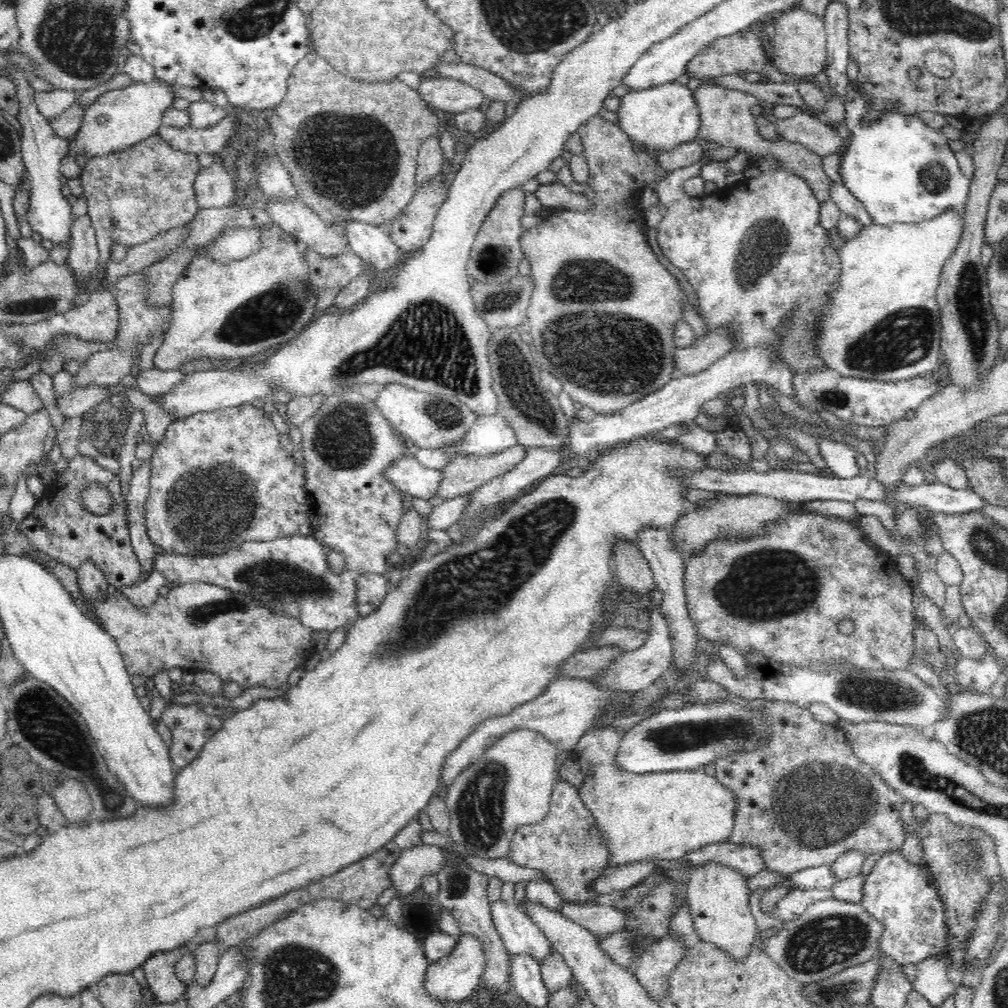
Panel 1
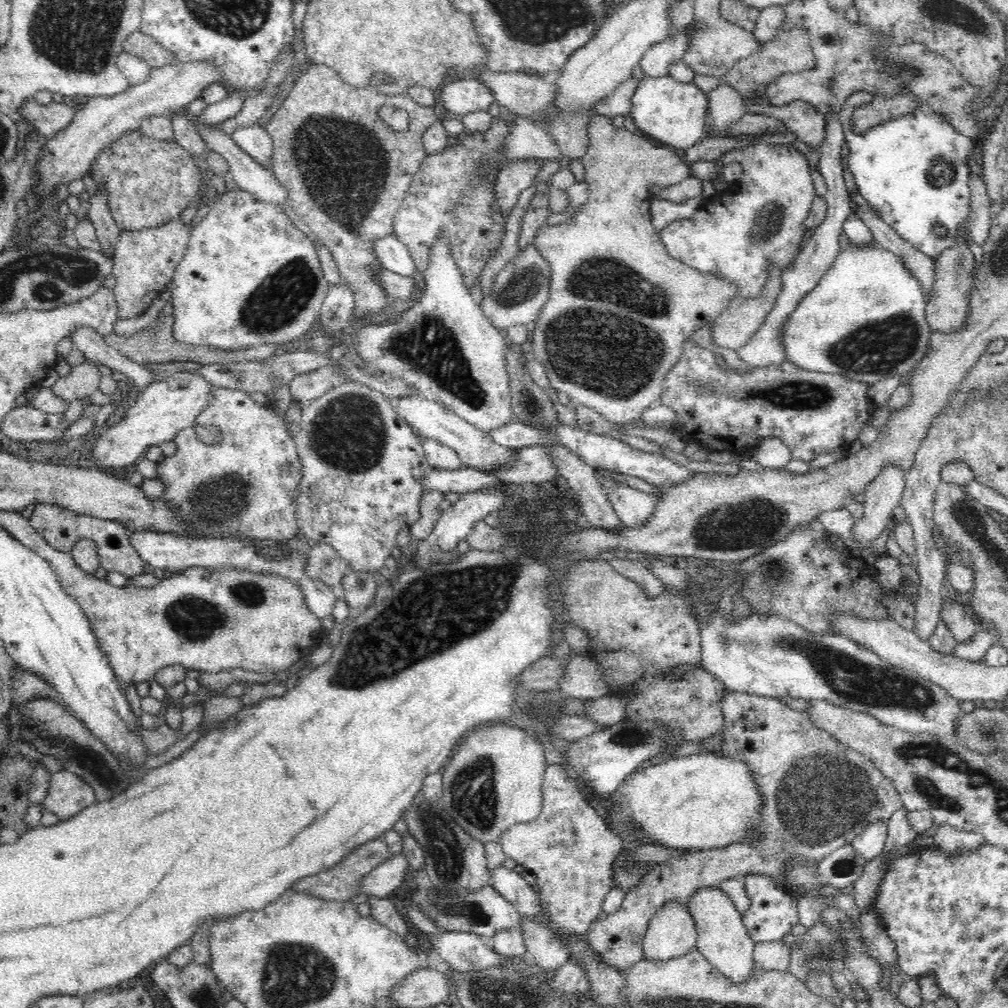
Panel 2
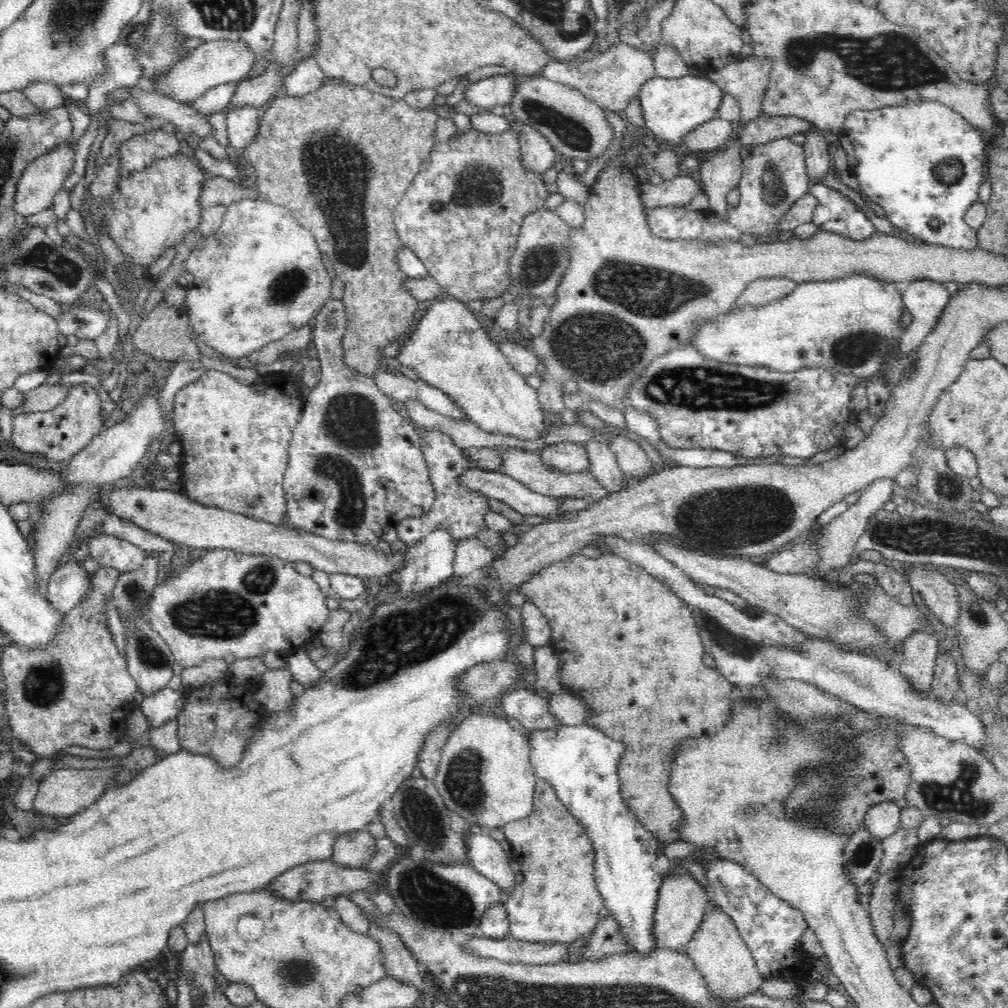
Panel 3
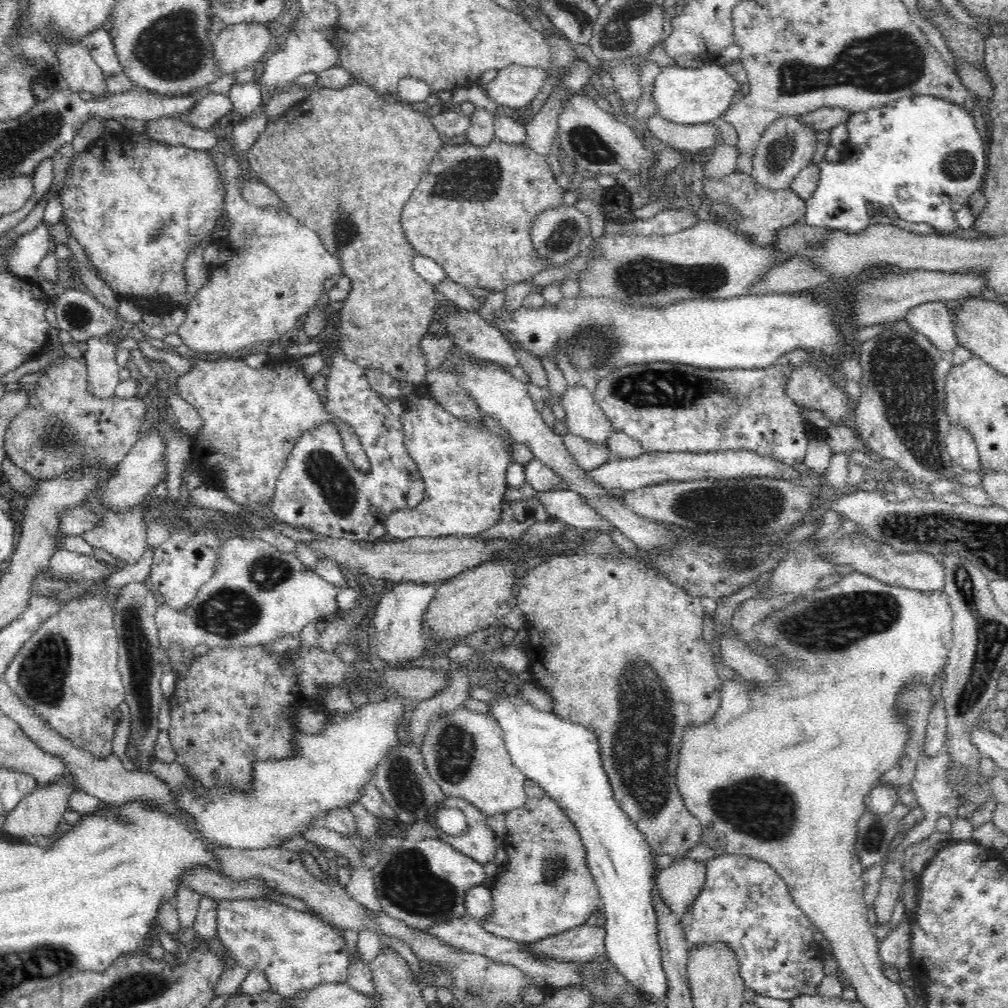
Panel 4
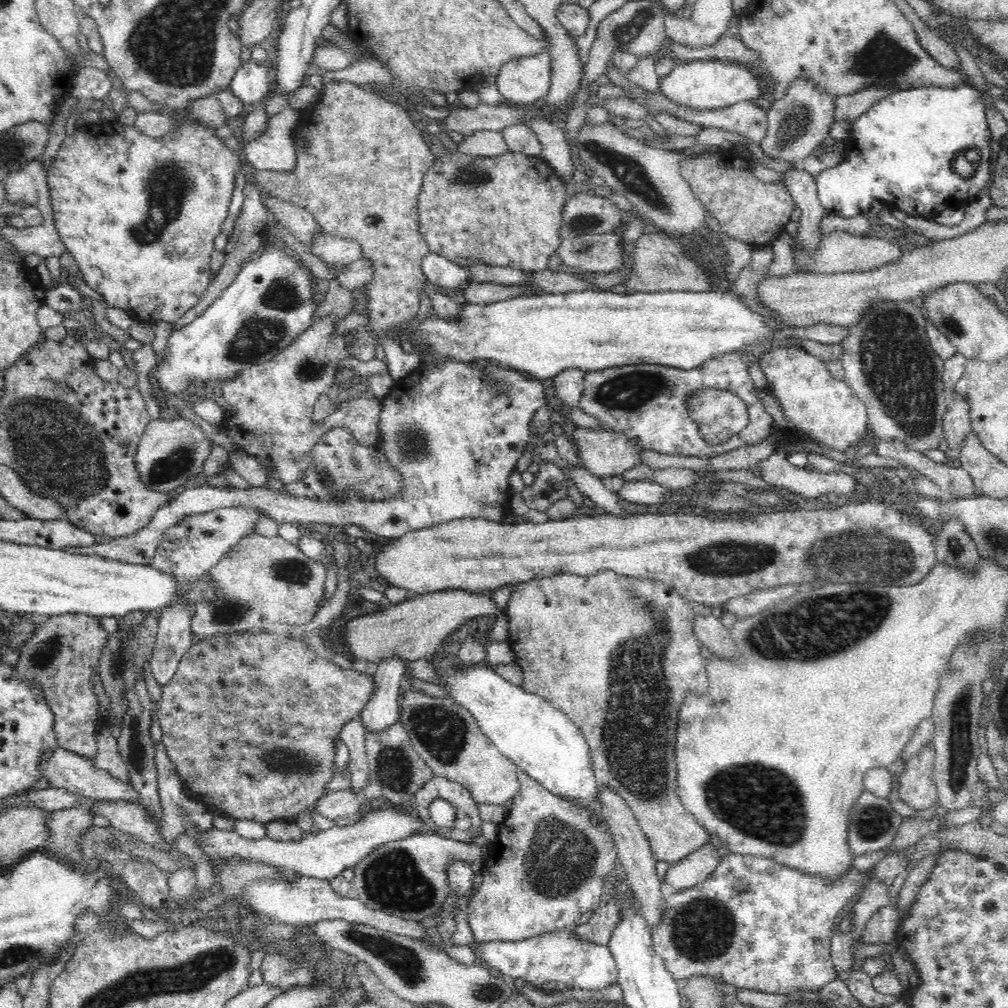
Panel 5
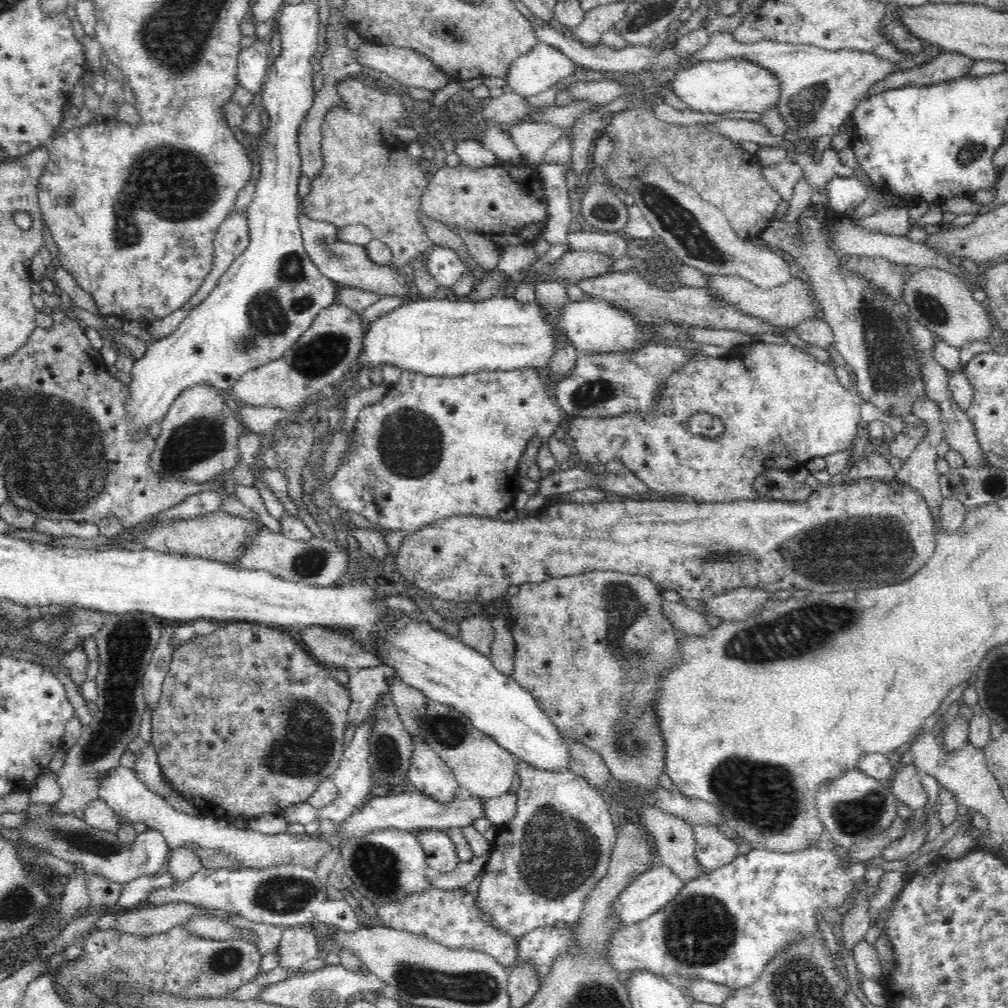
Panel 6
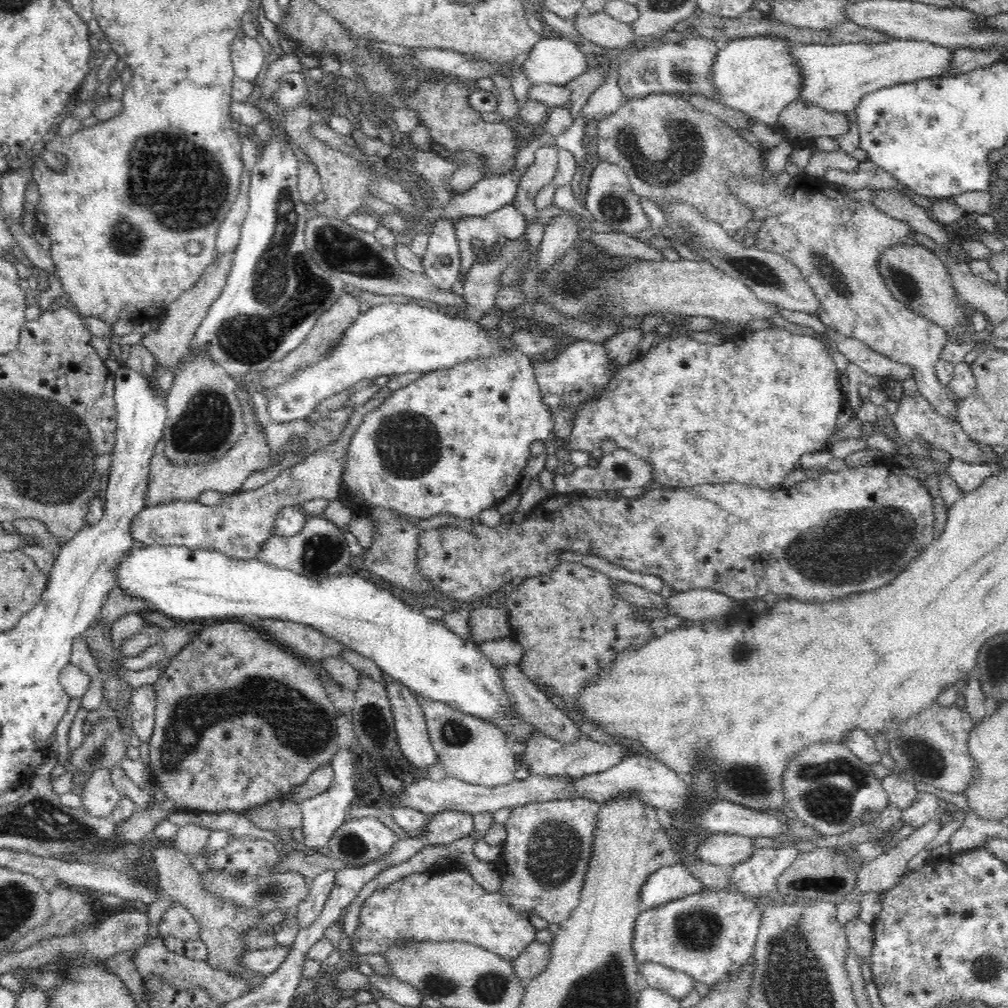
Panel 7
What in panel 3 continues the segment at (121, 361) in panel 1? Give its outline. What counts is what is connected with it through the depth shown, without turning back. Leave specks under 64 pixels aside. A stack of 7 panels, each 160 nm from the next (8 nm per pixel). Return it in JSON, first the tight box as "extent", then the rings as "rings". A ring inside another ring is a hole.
{"extent":[12,381,70,416],"rings":[[[44,381],[41,385],[24,394],[26,395],[26,402],[20,408],[12,408],[14,416],[28,414],[29,412],[54,410],[55,406],[64,402],[66,394],[70,394],[70,388],[67,385],[47,384]]]}

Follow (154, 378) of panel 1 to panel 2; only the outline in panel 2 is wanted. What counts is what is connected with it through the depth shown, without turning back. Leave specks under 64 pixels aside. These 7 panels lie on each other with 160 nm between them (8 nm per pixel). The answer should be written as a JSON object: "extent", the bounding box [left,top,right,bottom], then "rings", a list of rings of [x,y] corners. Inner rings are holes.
{"extent":[72,326,154,394],"rings":[[[80,326],[72,334],[73,346],[81,350],[89,361],[109,366],[111,370],[122,372],[134,380],[134,386],[139,394],[144,392],[148,384],[154,382],[154,373],[145,365],[129,359],[115,348],[108,346],[105,337],[89,326]]]}

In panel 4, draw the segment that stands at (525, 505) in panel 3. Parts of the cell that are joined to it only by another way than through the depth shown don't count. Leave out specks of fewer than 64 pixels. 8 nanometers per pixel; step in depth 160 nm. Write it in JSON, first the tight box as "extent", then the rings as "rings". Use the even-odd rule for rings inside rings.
{"extent":[535,490,614,533],"rings":[[[552,490],[537,493],[535,496],[540,501],[540,504],[544,505],[545,511],[551,517],[558,518],[562,522],[568,524],[568,526],[573,526],[573,528],[582,528],[586,530],[587,533],[590,530],[594,532],[612,532],[614,530],[614,525],[610,521],[606,520],[602,515],[598,514],[598,511],[594,507],[588,505],[584,497],[572,490]]]}

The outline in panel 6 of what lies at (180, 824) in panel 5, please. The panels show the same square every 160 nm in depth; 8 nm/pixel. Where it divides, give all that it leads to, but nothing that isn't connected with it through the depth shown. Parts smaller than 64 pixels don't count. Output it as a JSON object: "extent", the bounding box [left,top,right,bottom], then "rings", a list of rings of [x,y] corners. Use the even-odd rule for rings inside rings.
{"extent":[12,804,170,885],"rings":[[[32,804],[22,813],[26,813],[28,820],[22,826],[12,828],[12,830],[23,834],[23,838],[29,844],[33,844],[71,864],[82,863],[86,872],[102,875],[104,878],[122,885],[139,876],[157,874],[169,856],[170,848],[167,840],[160,831],[154,829],[148,828],[147,831],[137,834],[134,846],[125,848],[119,842],[116,834],[107,830],[98,830],[90,826],[84,818],[80,819],[75,815],[55,812],[51,808],[51,804]]]}

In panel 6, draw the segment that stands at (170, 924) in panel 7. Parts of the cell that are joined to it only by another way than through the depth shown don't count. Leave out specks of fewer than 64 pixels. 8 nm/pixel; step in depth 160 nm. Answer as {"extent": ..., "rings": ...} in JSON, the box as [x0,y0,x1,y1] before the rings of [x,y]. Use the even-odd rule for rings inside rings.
{"extent":[182,914,240,941],"rings":[[[206,914],[192,916],[190,920],[186,920],[182,925],[186,929],[190,929],[194,935],[212,940],[226,941],[240,938],[238,927],[234,927],[228,921],[224,921],[217,916],[207,916]]]}

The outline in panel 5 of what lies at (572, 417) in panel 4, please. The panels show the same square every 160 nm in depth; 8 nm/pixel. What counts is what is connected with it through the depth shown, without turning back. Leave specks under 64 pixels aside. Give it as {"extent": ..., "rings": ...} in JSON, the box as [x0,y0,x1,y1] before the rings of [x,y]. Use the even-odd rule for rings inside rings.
{"extent":[552,368,584,414],"rings":[[[568,368],[556,374],[552,379],[553,390],[560,402],[562,414],[568,412],[570,408],[580,408],[580,398],[582,398],[582,390],[584,390],[584,374],[583,370],[577,368]]]}

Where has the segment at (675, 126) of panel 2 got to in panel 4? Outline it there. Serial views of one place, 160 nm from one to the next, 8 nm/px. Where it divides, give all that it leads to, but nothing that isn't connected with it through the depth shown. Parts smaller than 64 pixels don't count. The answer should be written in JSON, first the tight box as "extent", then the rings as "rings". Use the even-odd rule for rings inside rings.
{"extent":[650,62,740,124],"rings":[[[666,62],[650,89],[654,90],[658,115],[676,124],[698,124],[721,118],[733,104],[740,83],[720,65],[705,63],[702,67],[692,69],[673,67],[672,63]]]}

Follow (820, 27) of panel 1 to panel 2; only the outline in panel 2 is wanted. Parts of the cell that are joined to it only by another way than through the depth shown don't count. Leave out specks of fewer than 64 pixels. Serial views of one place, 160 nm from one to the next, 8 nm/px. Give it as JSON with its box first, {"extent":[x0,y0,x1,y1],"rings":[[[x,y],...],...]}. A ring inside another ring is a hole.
{"extent":[721,27,816,101],"rings":[[[796,27],[779,32],[772,40],[761,45],[756,54],[742,58],[734,68],[730,68],[730,72],[726,72],[726,76],[721,79],[721,82],[734,87],[746,101],[750,99],[766,100],[767,84],[776,77],[782,76],[786,72],[812,70],[814,66],[816,66],[816,57],[814,57],[812,45],[810,45],[808,31],[804,27]]]}

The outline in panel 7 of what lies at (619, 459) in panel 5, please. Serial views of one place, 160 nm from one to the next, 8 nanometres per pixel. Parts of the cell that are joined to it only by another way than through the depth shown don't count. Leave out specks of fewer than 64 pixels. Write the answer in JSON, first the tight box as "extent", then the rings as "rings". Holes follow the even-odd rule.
{"extent":[565,327,845,490],"rings":[[[782,327],[744,332],[730,339],[724,338],[717,345],[700,343],[691,339],[690,332],[684,335],[671,333],[666,335],[657,347],[651,348],[642,360],[632,361],[618,370],[612,384],[600,394],[596,400],[588,400],[583,407],[576,412],[576,418],[572,422],[570,434],[565,442],[569,442],[568,449],[581,450],[585,453],[598,450],[604,440],[614,440],[617,448],[629,450],[632,454],[643,458],[651,464],[653,486],[667,486],[668,488],[695,488],[705,484],[722,484],[728,482],[740,482],[757,486],[762,490],[770,490],[779,487],[784,478],[801,466],[800,458],[810,452],[824,452],[827,449],[828,440],[834,436],[838,416],[845,407],[845,396],[838,389],[838,368],[831,354],[827,351],[825,343],[808,335],[798,335]]]}

